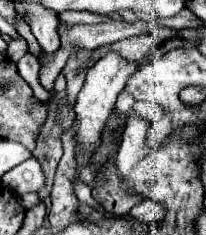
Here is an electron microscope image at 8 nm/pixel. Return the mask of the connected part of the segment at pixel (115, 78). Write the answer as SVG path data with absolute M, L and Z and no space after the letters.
M108 53L104 59L100 59L100 61L94 65L94 69L90 69L90 71L86 73L84 87L80 89L80 93L78 93L78 97L76 97L76 105L74 105L76 121L78 121L76 141L78 141L80 151L84 151L84 153L94 153L96 145L100 143L100 135L102 135L104 123L106 123L106 119L110 117L110 113L112 113L112 109L114 109L114 103L116 103L118 93L124 89L128 77L130 77L138 67L140 67L140 65L134 63L134 61L122 61L118 53Z

